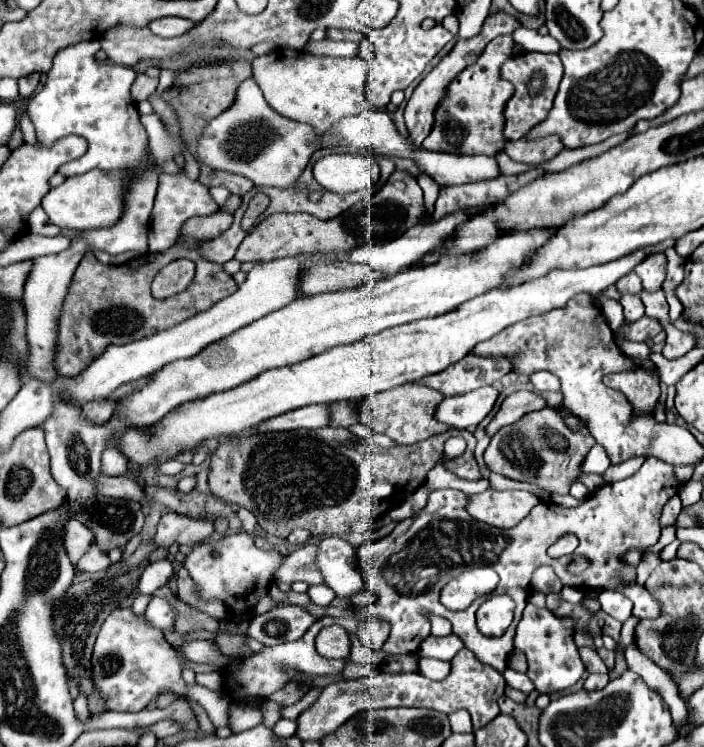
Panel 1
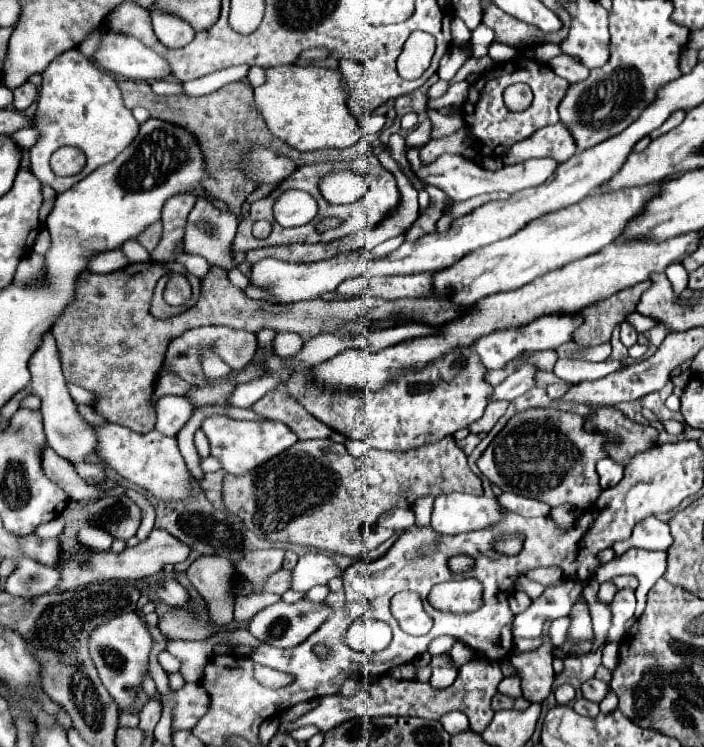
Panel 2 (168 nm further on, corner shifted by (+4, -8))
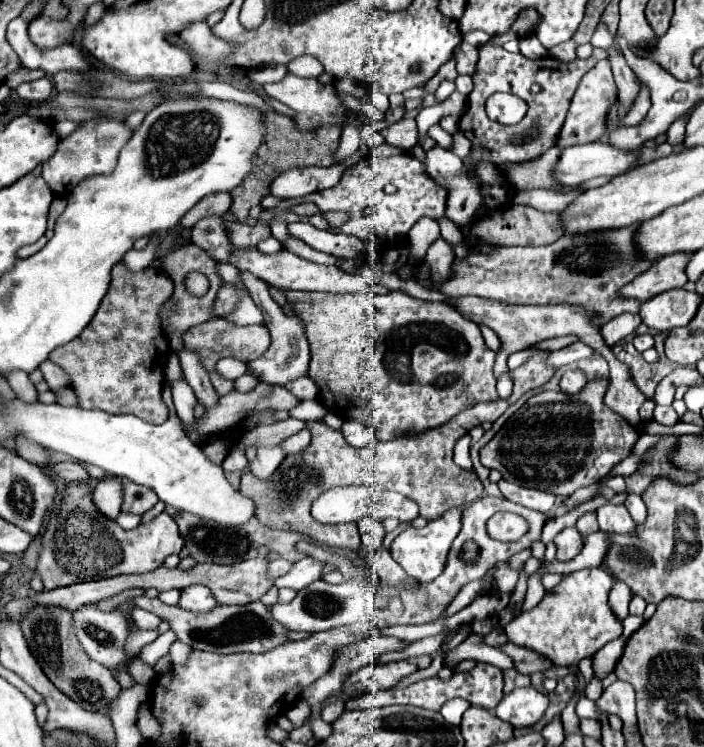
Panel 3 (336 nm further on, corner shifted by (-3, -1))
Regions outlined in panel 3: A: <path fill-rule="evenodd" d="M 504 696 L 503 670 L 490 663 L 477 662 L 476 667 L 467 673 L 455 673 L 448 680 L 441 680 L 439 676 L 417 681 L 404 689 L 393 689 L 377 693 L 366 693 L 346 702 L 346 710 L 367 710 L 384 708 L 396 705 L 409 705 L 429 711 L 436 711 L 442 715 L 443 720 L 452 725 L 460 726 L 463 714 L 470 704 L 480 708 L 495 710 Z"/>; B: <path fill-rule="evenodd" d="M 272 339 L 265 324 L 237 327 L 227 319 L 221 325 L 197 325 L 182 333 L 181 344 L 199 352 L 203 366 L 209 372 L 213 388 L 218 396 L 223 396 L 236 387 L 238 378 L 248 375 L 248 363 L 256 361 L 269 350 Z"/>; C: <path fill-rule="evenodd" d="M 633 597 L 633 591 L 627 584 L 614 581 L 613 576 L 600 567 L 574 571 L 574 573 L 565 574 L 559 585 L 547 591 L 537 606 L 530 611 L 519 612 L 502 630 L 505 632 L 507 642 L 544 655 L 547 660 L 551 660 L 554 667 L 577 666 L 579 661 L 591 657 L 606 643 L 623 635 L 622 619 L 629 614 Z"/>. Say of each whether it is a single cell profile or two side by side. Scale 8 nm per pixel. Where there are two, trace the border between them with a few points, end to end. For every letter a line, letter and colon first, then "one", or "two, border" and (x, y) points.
A: two, border (469, 704), (463, 698), (453, 697), (438, 712)
B: two, border (247, 364), (238, 358), (223, 357), (214, 365), (214, 370), (218, 374), (235, 383)
C: two, border (615, 581), (607, 597), (611, 609), (621, 620)

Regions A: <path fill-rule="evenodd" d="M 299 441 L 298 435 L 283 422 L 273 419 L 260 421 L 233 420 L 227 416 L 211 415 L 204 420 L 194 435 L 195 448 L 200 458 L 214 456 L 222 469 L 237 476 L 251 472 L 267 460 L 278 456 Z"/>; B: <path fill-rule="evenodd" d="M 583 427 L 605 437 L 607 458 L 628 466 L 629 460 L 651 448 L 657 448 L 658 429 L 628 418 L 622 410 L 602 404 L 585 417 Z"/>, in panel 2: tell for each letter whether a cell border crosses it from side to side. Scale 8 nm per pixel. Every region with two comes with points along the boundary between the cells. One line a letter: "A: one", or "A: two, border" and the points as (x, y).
A: two, border (201, 428), (209, 444), (210, 455)
B: one

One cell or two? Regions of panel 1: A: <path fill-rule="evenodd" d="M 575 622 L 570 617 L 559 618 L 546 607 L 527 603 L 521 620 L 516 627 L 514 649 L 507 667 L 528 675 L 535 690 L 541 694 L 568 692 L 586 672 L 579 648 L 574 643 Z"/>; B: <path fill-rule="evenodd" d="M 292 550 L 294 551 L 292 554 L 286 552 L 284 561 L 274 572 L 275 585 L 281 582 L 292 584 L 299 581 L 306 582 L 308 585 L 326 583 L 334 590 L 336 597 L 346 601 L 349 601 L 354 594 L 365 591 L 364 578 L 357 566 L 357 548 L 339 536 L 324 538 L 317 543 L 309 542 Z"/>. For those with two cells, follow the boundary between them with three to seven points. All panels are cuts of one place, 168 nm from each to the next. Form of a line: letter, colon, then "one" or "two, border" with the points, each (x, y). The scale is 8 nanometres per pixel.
A: two, border (514, 649), (519, 649), (525, 655), (527, 660), (525, 673)
B: two, border (316, 543), (314, 562), (324, 582)

